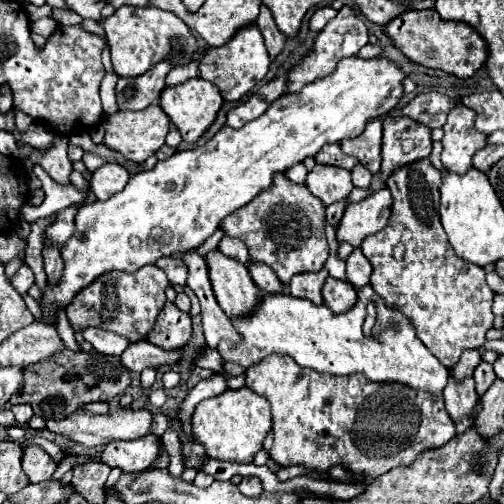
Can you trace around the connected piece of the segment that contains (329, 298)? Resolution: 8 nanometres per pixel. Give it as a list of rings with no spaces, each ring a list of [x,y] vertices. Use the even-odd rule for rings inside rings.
[[[328,277],[322,289],[324,305],[332,313],[344,313],[356,303],[356,289],[348,281],[338,281],[334,277]]]

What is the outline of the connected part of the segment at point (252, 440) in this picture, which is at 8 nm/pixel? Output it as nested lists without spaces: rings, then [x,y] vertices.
[[[228,389],[218,397],[206,399],[196,405],[192,415],[192,431],[196,439],[204,445],[206,455],[218,461],[234,461],[234,463],[248,463],[254,455],[262,449],[264,437],[272,429],[270,405],[252,389]]]

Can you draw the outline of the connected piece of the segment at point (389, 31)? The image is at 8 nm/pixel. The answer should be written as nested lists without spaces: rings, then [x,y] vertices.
[[[434,9],[428,11],[406,11],[404,15],[392,19],[384,27],[386,35],[394,41],[394,45],[410,57],[414,63],[430,67],[430,69],[440,69],[444,73],[456,75],[460,79],[472,77],[488,57],[488,45],[486,41],[472,29],[470,25],[462,21],[444,21]]]

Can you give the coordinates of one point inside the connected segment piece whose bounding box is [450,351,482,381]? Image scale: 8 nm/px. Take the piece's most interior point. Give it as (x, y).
(465, 367)

